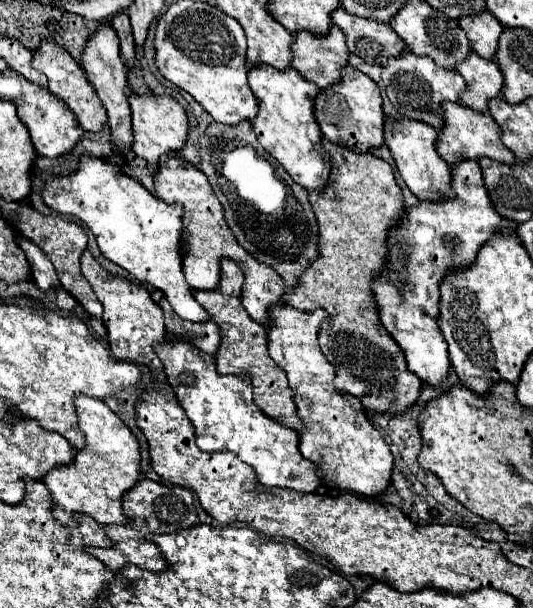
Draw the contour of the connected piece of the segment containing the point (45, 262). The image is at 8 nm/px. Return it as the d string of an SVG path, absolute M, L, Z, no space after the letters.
M17 234L17 242L19 246L23 248L29 264L31 264L31 272L33 272L33 282L43 290L43 292L49 292L49 290L57 290L61 284L59 284L59 278L57 278L57 272L51 264L51 260L41 252L41 248L37 248L33 242L29 242L27 238L23 238L21 234Z

